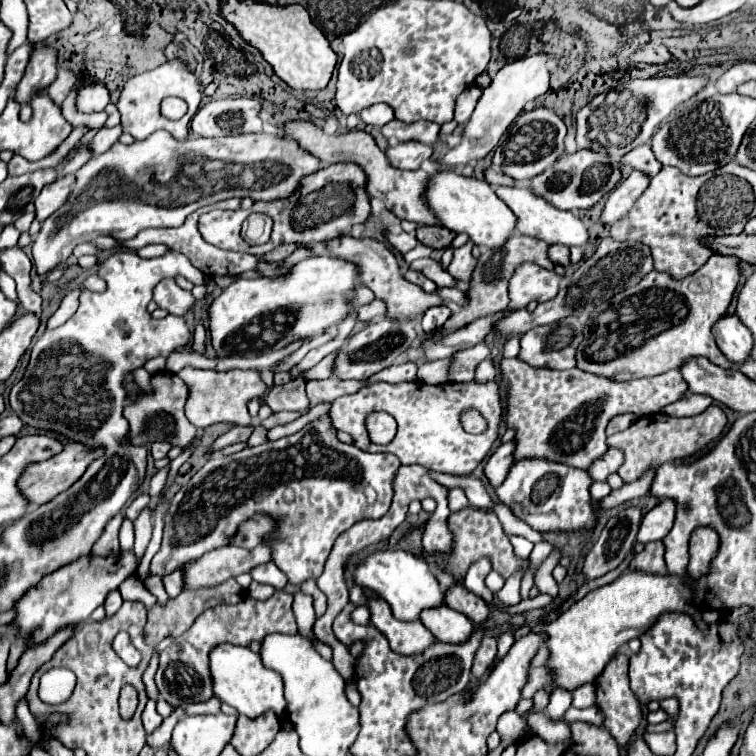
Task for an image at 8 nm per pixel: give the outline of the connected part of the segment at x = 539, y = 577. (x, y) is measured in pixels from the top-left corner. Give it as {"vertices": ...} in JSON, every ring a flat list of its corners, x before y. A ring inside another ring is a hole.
{"vertices":[[552,550,548,560,534,574,536,586,540,588,540,592,546,592,546,594,552,597,557,596,559,591,557,582,554,582,554,578,552,578,552,568,558,564,558,560,560,560,560,552]]}

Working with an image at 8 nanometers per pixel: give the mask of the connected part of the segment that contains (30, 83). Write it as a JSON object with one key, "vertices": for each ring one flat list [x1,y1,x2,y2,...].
{"vertices":[[44,44,34,46,26,74,14,92,18,104,28,104,34,94,46,90,56,80,56,50]]}

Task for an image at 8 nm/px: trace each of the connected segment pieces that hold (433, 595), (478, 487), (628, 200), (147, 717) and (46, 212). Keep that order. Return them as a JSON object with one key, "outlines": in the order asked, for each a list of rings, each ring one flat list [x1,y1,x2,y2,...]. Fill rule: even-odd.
{"outlines":[[[378,550,370,554,354,572,354,584,366,586,380,594,390,606,398,620,416,622,420,620,420,612,428,608,438,608,444,604,444,592,440,590,436,576,430,572,426,560,418,560,410,552,404,550]],[[430,472,430,475,435,481,449,489,461,487,469,499,469,503,476,508,492,508,495,504,479,479,471,476,458,476,438,472]],[[634,170,628,178,624,178,610,194,606,200,606,206,602,210,600,220,604,224,612,224,616,220,620,220,634,204,634,200,642,194,642,190,646,190,650,178,638,170]],[[148,700,146,708,144,708,144,712,142,712,142,722,144,722,144,730,146,730,146,734,152,734,152,732,158,728,158,724,162,722,162,718,158,716,154,704,156,704,154,700]],[[64,176,52,182,50,186,44,186,40,196,36,198,36,218,46,220,50,214,54,214,68,200,72,184,74,176]]]}

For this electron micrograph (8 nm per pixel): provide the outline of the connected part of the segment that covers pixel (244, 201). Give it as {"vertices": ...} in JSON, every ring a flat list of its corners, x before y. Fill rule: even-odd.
{"vertices":[[228,198,228,200,222,200,220,204,212,204,212,206,204,206,204,208,194,210,194,212,186,218,186,222,184,222,182,226,178,226,178,228,156,228,156,230,148,228,148,230,142,230,142,232,138,232,134,238,126,240,124,246,132,248,132,250,138,250,138,248,142,248,142,246,146,246,146,244,160,242,160,244,166,244,170,250,176,250,176,252,186,254,186,256,190,258,190,262,192,262,196,268,200,268,206,276,238,276,238,274,242,274,242,272,246,272,246,270,254,270,254,266,258,266,258,256,240,254,240,252,226,252,226,250,220,250,220,248,216,248,216,246,204,242,204,238,198,234,198,218,200,218,200,214,210,212,210,210,214,210,214,208,218,208,218,206,220,206,222,210,224,210,224,208,228,208,228,210,238,210,238,208,252,208,252,204,254,204,254,202,252,202,250,198]]}

